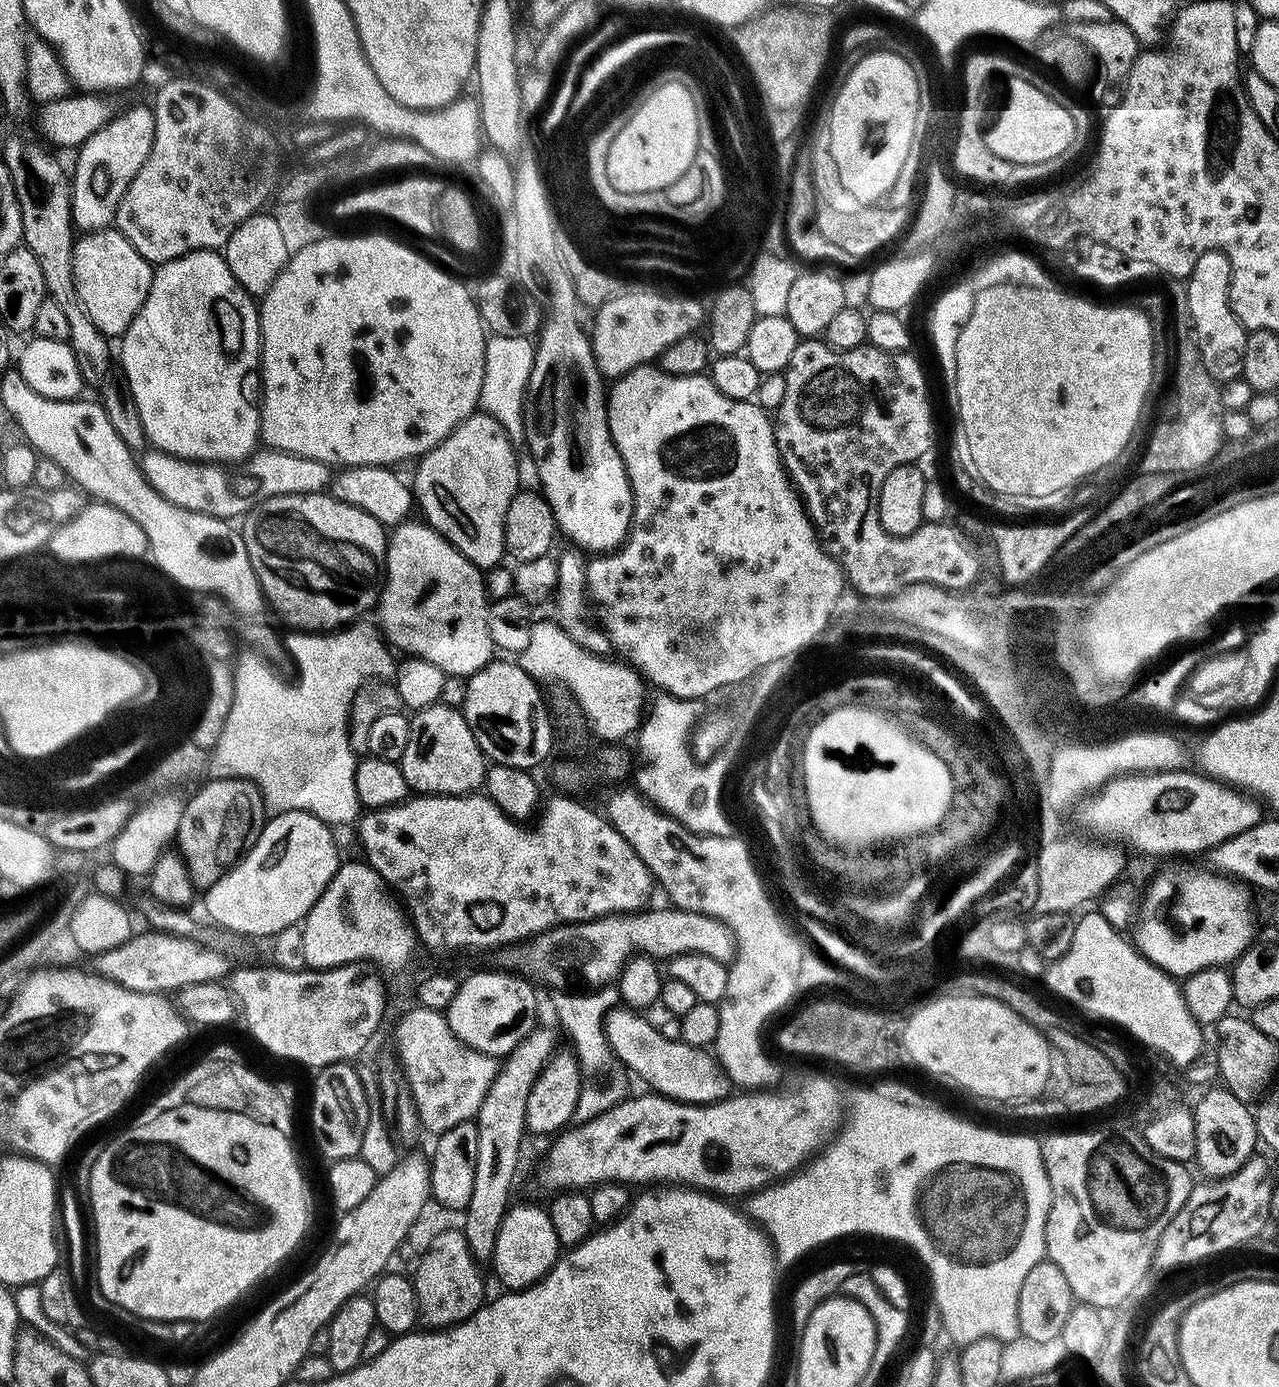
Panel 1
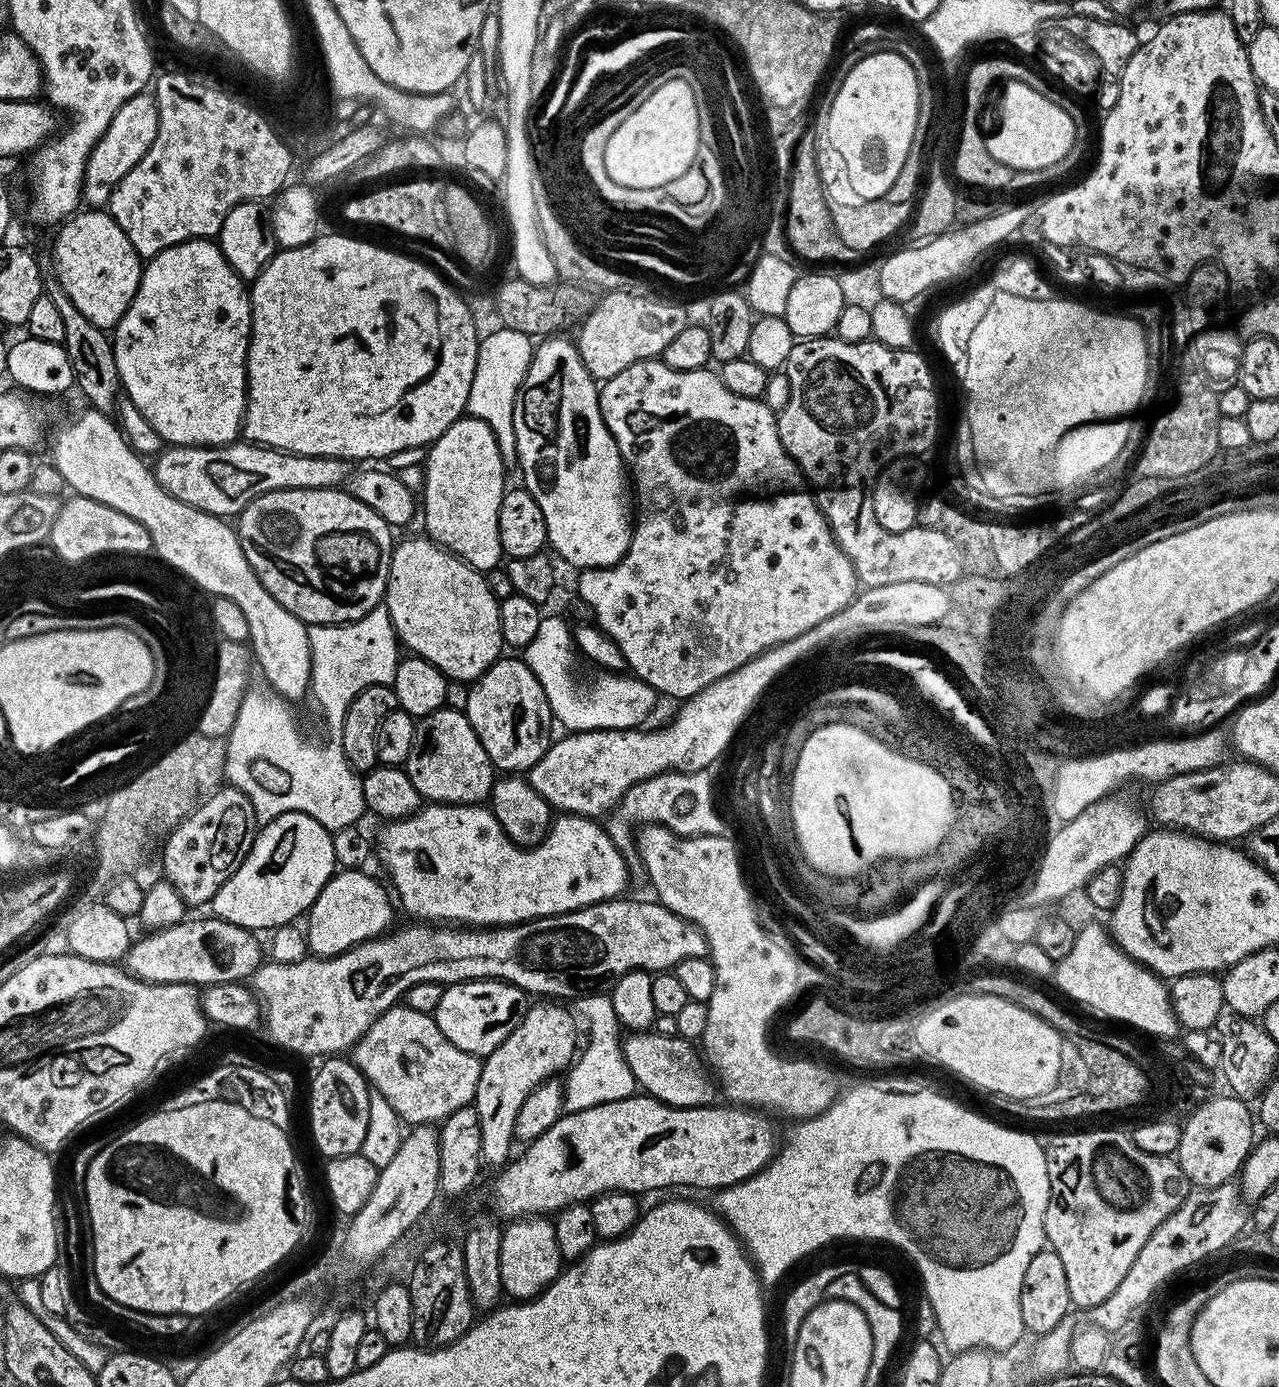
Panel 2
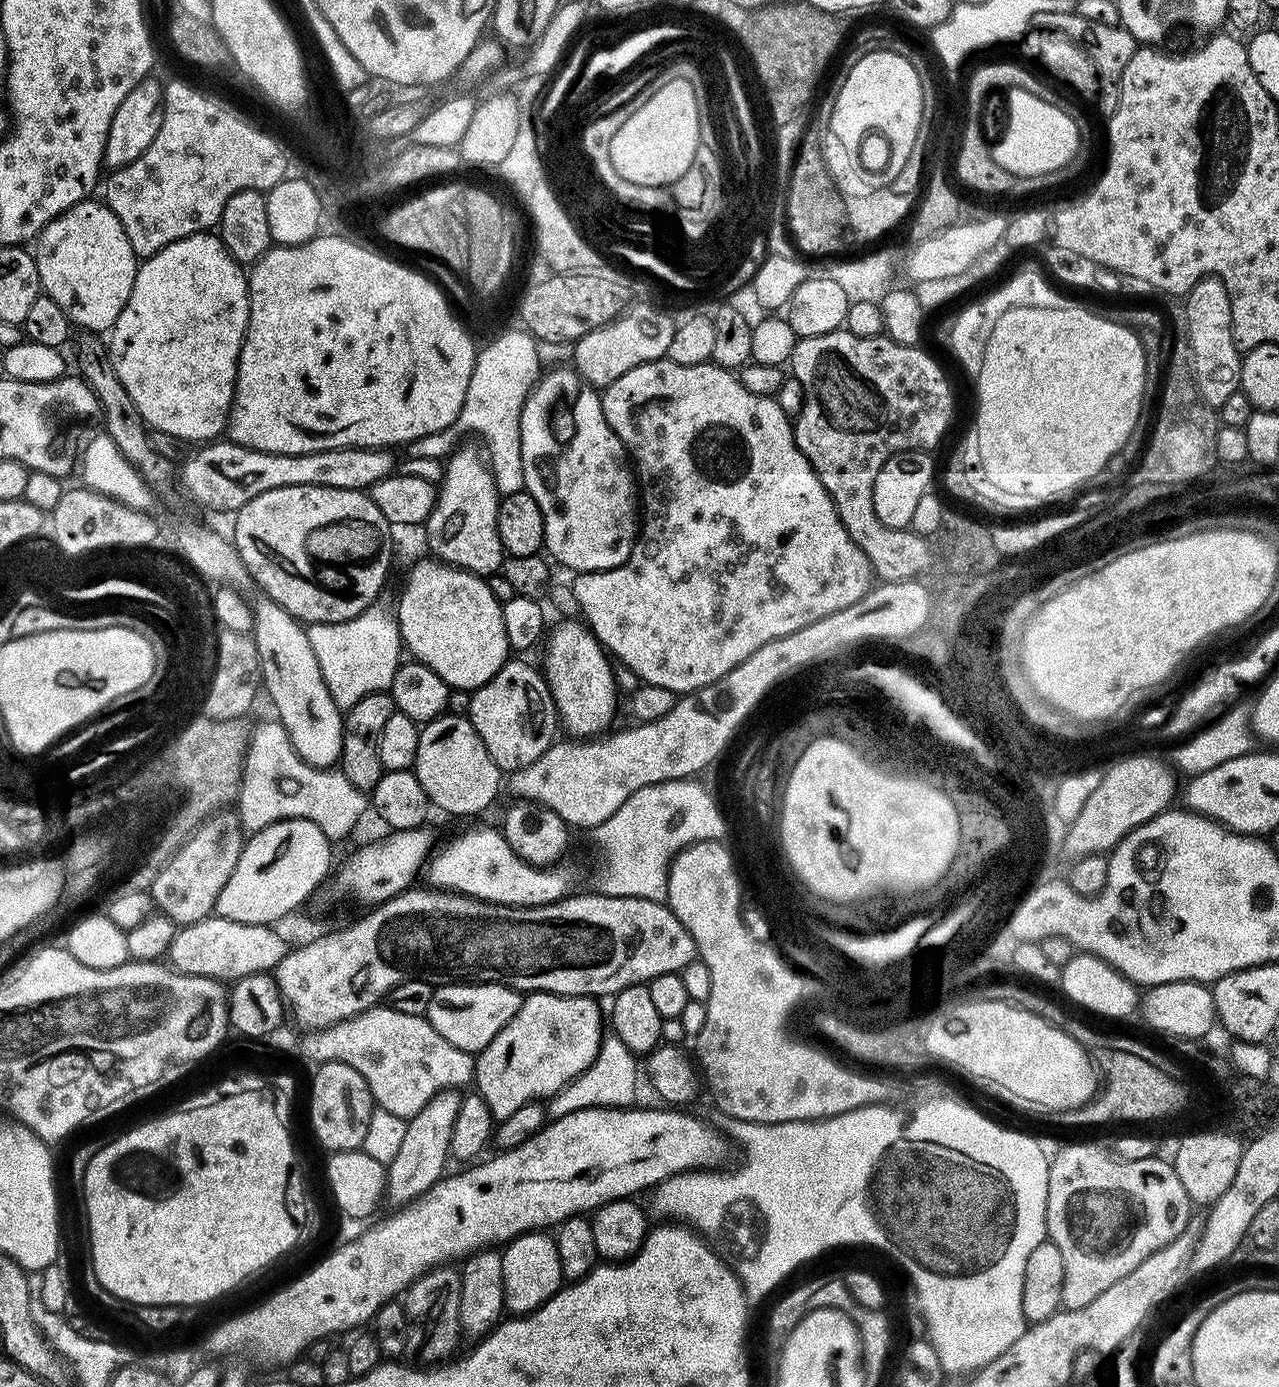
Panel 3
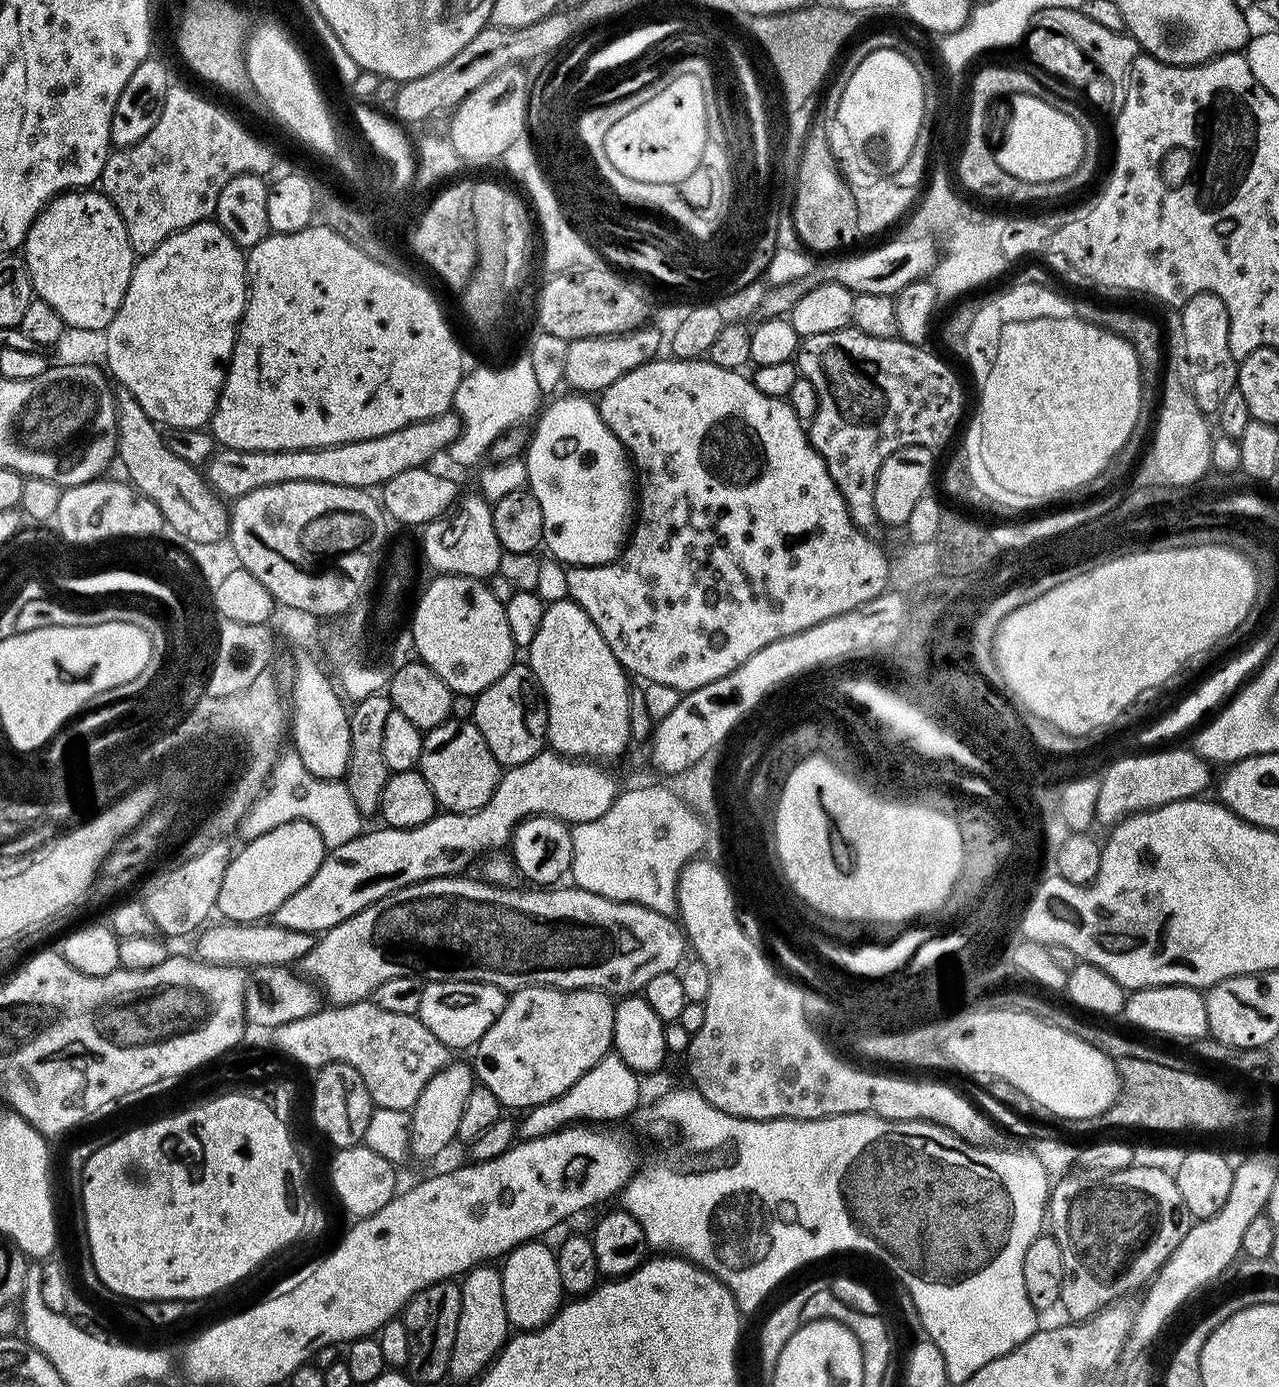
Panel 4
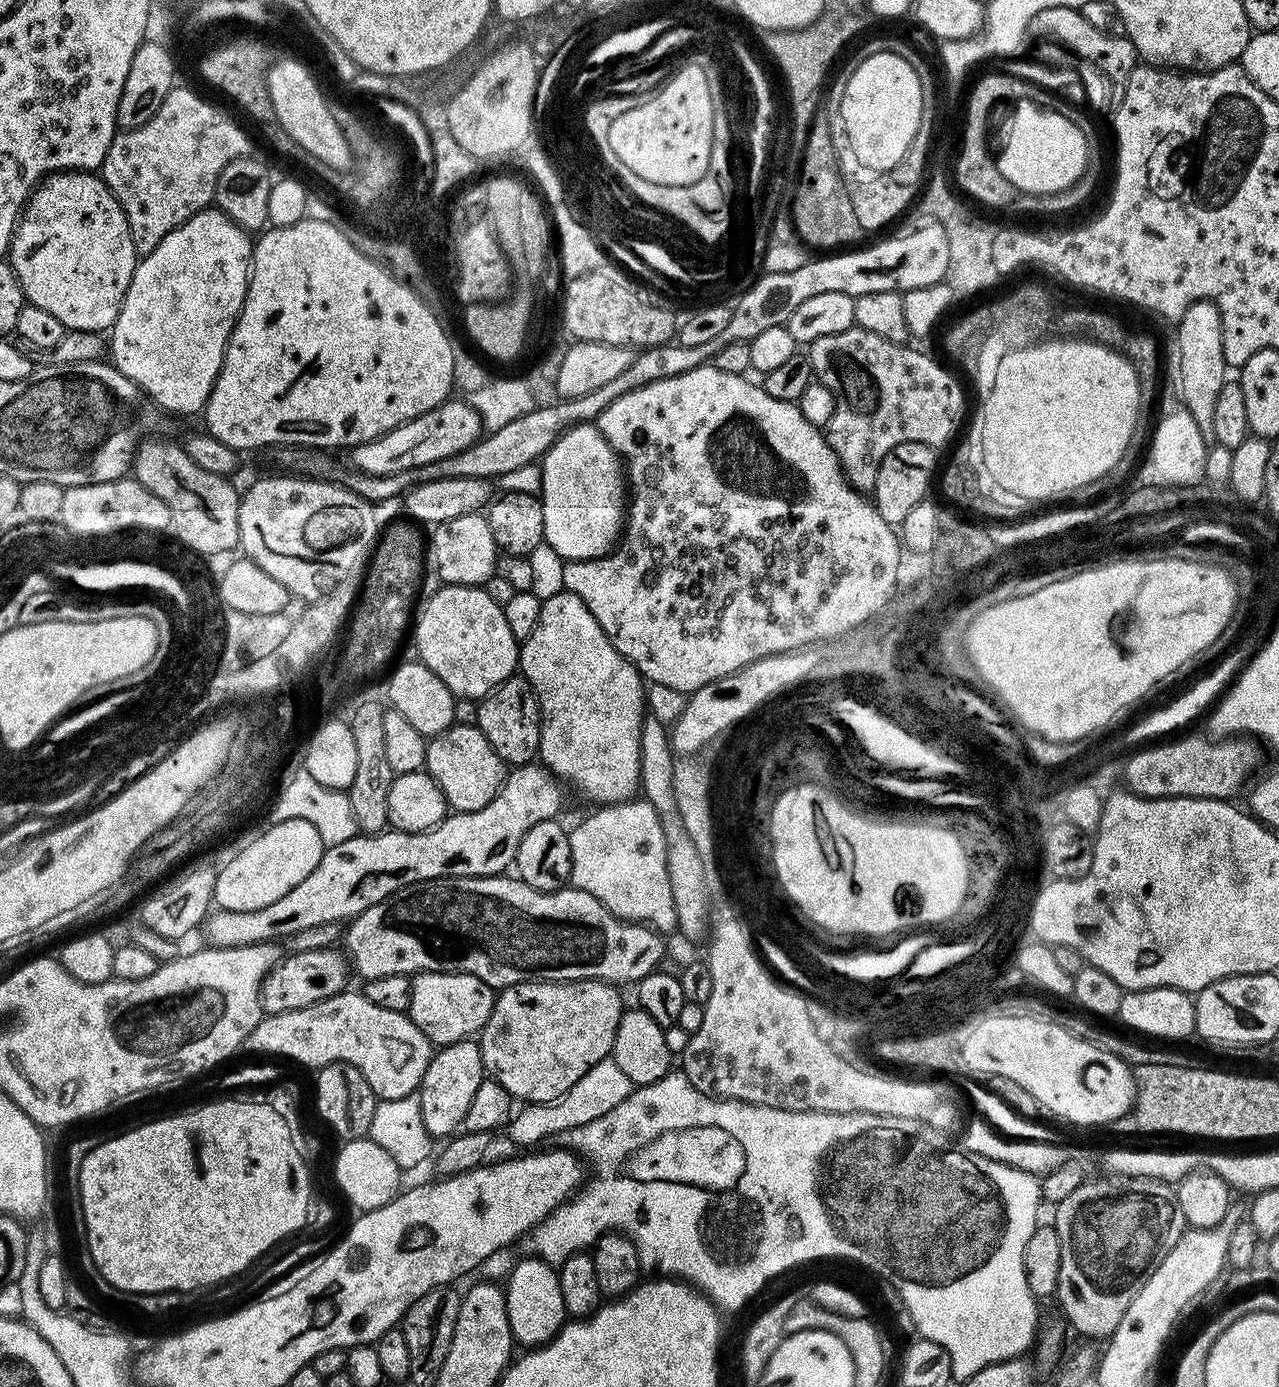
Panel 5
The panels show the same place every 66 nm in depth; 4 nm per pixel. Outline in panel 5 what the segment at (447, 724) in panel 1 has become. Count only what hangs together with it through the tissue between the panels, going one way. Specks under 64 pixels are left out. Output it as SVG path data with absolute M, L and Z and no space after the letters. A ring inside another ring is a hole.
M457 722L442 734L431 737L424 763L434 782L438 782L449 809L457 812L482 810L498 794L506 775L504 760L498 758L494 746L486 742L486 734L472 722Z

